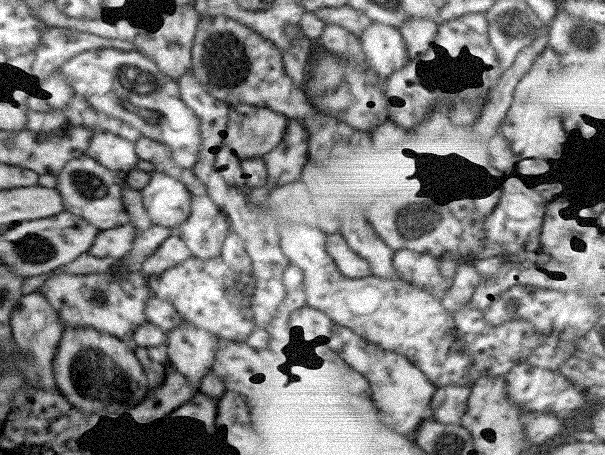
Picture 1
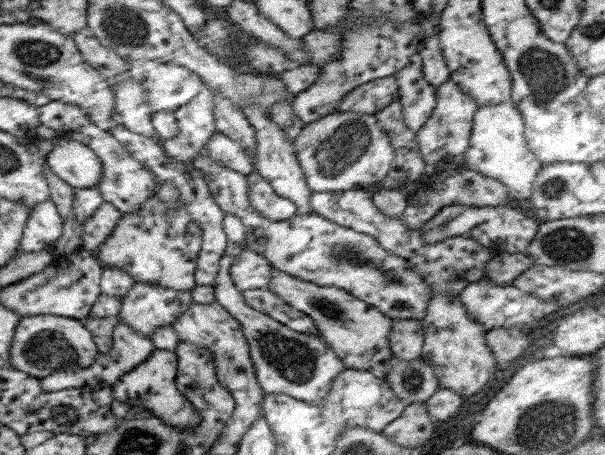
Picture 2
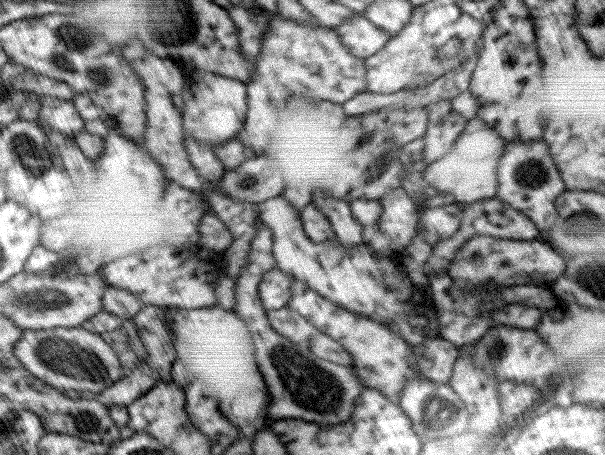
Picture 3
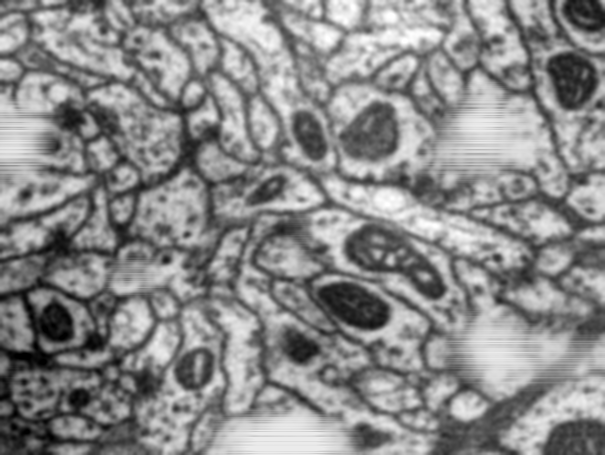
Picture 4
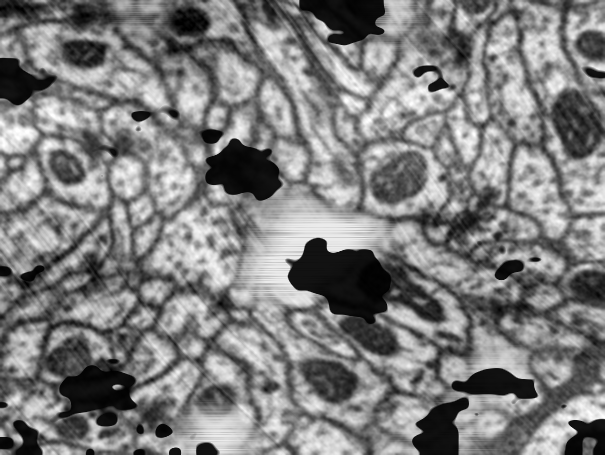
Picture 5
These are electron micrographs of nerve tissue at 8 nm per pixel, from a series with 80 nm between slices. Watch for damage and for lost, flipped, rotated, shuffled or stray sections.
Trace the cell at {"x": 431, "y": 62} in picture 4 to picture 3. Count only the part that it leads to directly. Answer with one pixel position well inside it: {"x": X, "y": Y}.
{"x": 443, "y": 130}

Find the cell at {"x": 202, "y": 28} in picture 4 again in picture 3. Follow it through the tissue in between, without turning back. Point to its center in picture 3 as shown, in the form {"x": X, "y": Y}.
{"x": 212, "y": 108}

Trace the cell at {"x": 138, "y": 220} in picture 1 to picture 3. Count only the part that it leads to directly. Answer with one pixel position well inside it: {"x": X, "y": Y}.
{"x": 80, "y": 170}

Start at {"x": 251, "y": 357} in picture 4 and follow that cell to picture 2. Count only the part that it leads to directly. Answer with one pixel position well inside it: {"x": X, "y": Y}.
{"x": 213, "y": 327}

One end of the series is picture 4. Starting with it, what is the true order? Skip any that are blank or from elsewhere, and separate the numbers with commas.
4, 5, 2, 1, 3

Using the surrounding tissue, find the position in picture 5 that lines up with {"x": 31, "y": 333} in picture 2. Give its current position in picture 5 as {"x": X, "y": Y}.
{"x": 54, "y": 345}

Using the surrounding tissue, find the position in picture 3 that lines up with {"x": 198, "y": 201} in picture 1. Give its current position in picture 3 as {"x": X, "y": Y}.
{"x": 169, "y": 182}

